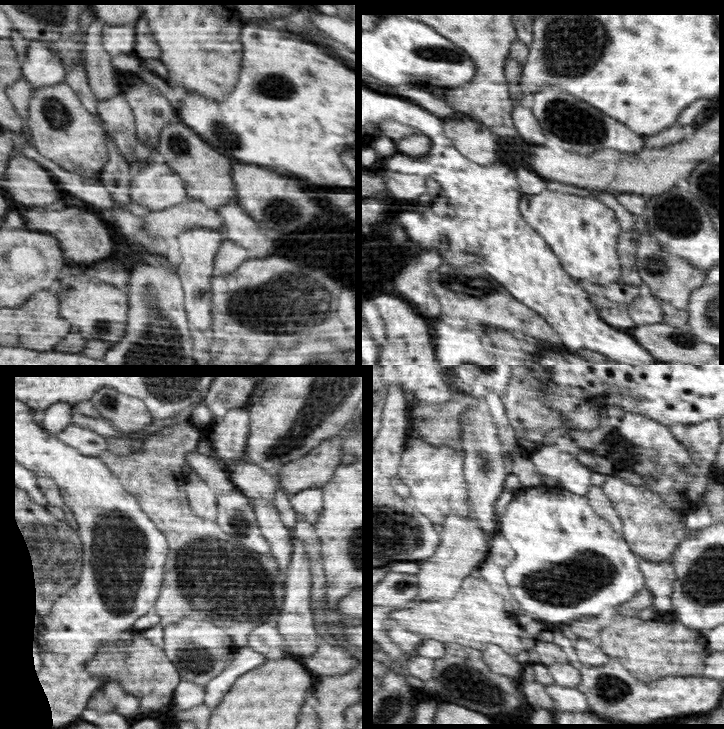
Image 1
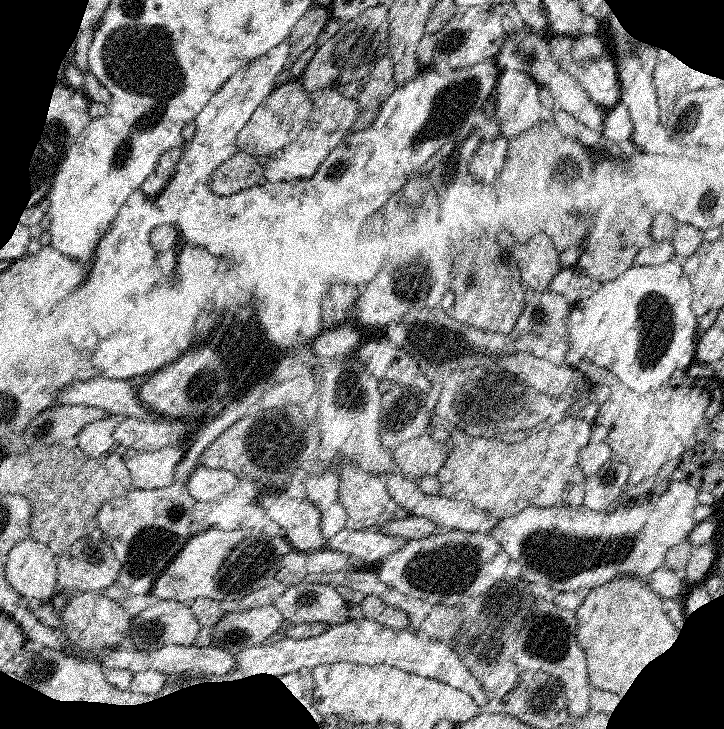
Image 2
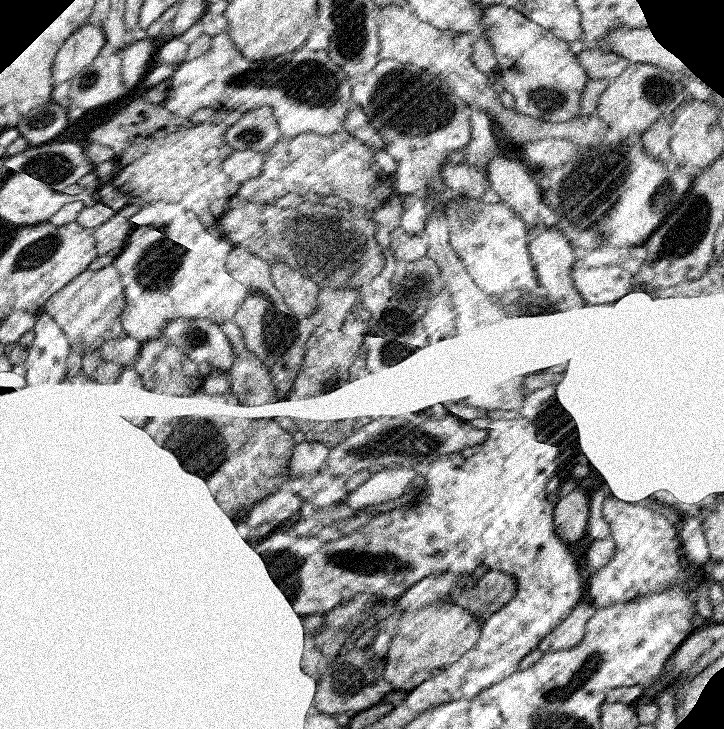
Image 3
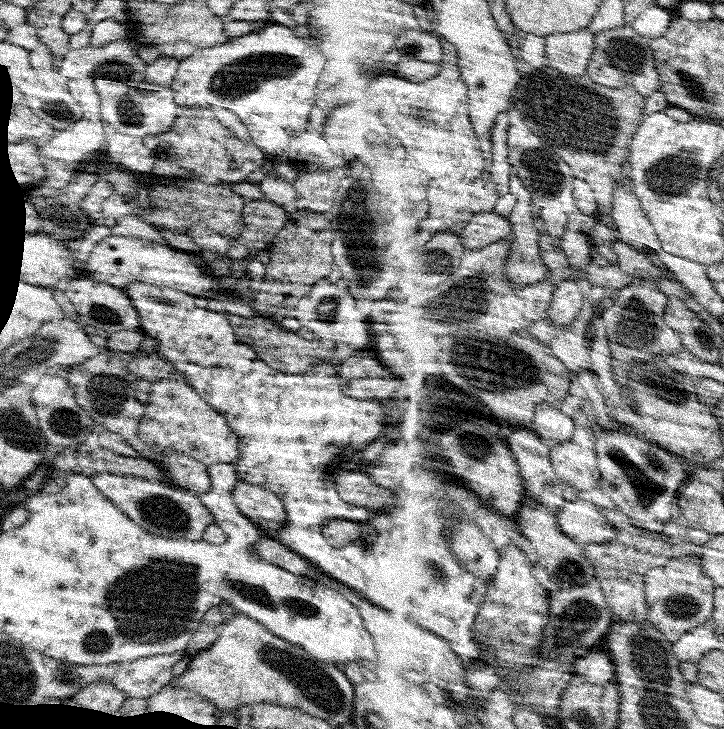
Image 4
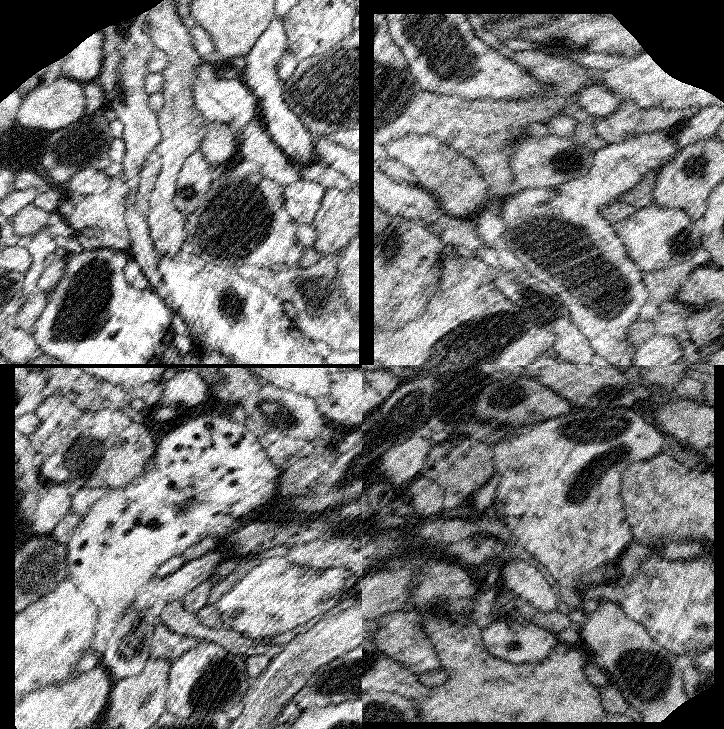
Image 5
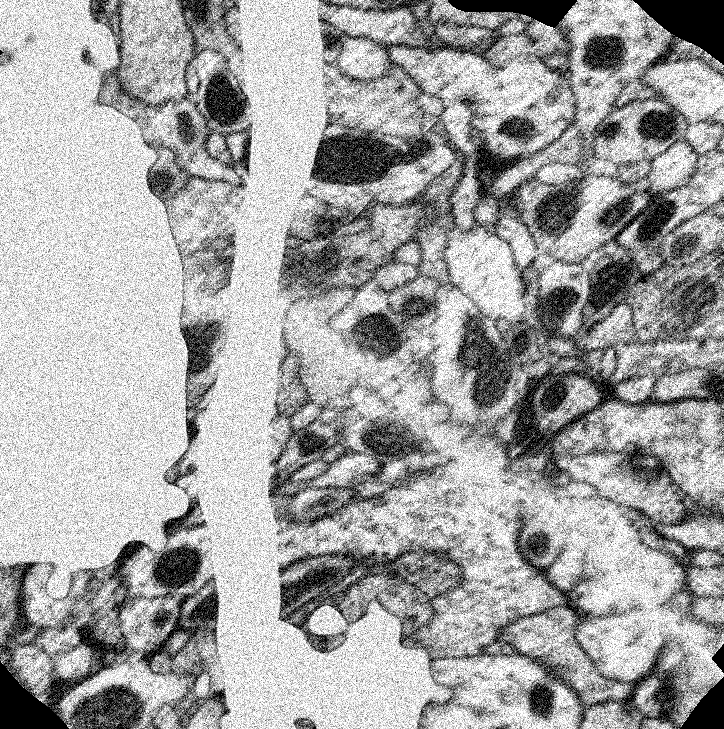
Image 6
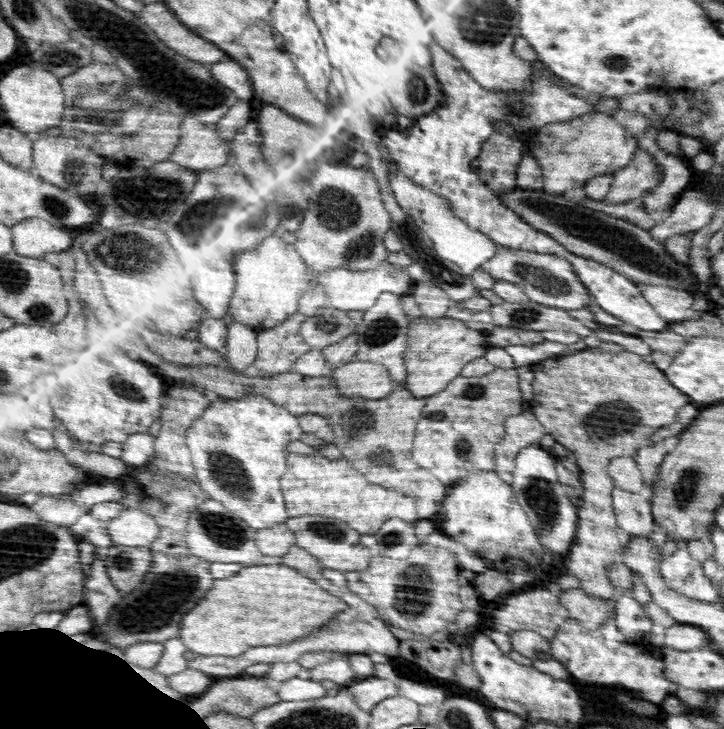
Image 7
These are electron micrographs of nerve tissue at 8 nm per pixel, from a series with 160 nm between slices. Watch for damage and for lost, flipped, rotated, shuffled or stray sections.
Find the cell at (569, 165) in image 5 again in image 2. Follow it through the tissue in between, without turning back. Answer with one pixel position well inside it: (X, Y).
(239, 629)

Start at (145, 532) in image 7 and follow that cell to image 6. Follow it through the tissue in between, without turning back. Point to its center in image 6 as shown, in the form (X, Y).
(361, 61)

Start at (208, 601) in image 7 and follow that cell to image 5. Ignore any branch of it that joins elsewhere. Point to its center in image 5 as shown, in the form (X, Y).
(235, 3)

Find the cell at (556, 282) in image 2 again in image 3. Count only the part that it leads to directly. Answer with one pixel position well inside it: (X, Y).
(210, 342)

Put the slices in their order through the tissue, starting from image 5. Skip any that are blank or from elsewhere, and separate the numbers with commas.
5, 1, 4, 2, 3, 6, 7

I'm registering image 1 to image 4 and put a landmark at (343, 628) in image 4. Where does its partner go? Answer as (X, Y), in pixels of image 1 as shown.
(379, 50)

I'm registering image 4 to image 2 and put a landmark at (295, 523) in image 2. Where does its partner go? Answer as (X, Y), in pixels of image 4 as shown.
(563, 330)

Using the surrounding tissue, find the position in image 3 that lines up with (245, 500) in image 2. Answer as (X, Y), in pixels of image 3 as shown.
(579, 265)

